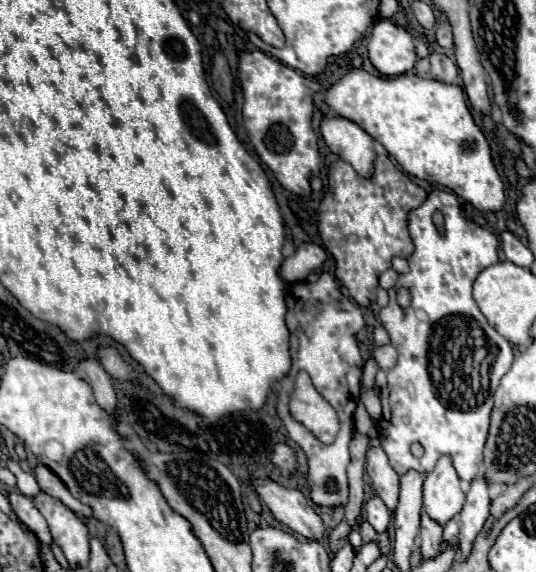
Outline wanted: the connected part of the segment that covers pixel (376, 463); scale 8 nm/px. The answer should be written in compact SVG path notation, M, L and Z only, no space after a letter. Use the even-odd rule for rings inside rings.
M372 447L366 453L366 471L372 479L372 485L378 493L378 497L386 503L390 511L398 505L398 493L400 493L400 479L396 471L390 467L386 453L380 447Z

